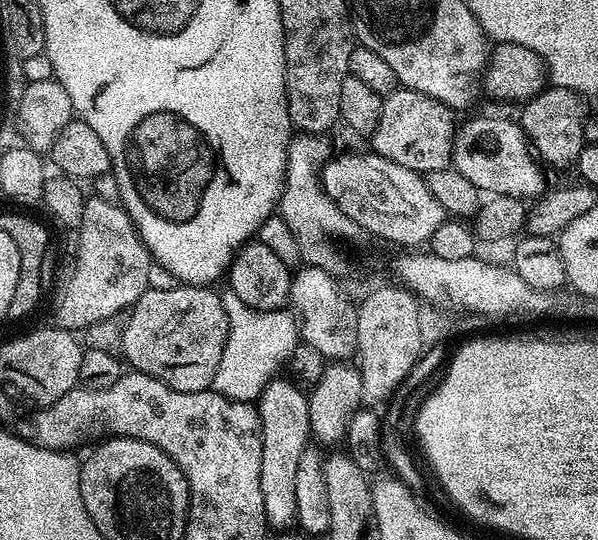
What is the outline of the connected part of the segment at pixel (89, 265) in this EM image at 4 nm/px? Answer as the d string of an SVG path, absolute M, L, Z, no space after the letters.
M86 198L83 221L76 235L77 264L57 307L56 322L66 329L84 329L90 323L103 321L103 317L121 315L151 287L151 256L132 217L120 202Z

